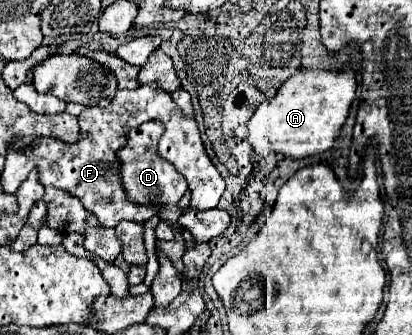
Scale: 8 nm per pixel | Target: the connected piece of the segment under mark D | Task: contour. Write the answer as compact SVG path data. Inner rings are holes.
M144 122L142 126L136 126L128 132L128 144L120 150L120 158L122 158L122 168L120 168L120 178L122 178L122 186L126 192L126 198L136 202L136 204L148 204L148 206L158 206L158 216L160 220L168 222L174 230L174 238L170 242L156 242L158 250L166 252L168 258L172 260L174 268L178 272L182 272L182 254L186 250L184 246L184 238L182 238L182 226L178 224L178 218L182 214L182 210L178 208L180 198L186 194L186 180L182 174L178 174L174 170L174 166L170 166L168 162L164 162L158 156L158 140L164 134L164 124L162 122Z

